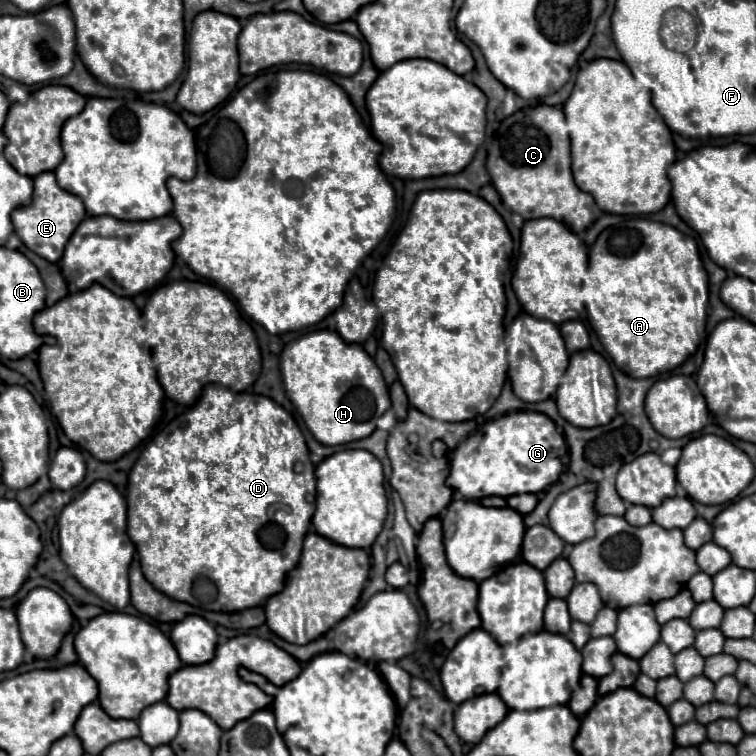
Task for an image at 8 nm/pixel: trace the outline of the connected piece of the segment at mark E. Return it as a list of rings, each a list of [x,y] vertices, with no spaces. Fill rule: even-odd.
[[[45,171],[35,177],[33,201],[27,207],[19,207],[11,213],[11,221],[15,225],[15,233],[25,243],[27,249],[37,253],[39,257],[57,263],[63,257],[63,249],[77,229],[77,225],[85,219],[85,207],[79,197],[73,197],[65,189],[61,189],[55,181],[53,171]]]

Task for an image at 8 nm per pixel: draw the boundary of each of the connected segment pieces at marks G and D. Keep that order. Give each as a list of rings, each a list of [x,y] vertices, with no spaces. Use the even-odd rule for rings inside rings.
[[[517,411],[487,421],[455,449],[447,485],[473,501],[491,495],[511,497],[539,493],[559,479],[565,461],[567,445],[557,425],[543,413]]]
[[[207,385],[201,399],[187,409],[183,415],[175,417],[161,433],[157,433],[151,443],[145,447],[145,453],[137,459],[129,473],[127,487],[127,533],[133,541],[139,561],[145,573],[145,579],[161,593],[173,601],[183,601],[207,611],[243,611],[251,607],[261,607],[271,595],[279,593],[285,583],[285,575],[297,565],[301,557],[303,537],[309,531],[309,523],[315,511],[315,467],[309,461],[309,451],[305,439],[295,423],[295,419],[273,399],[255,395],[255,393],[229,393],[221,385]],[[295,463],[303,463],[303,471],[295,473]]]

